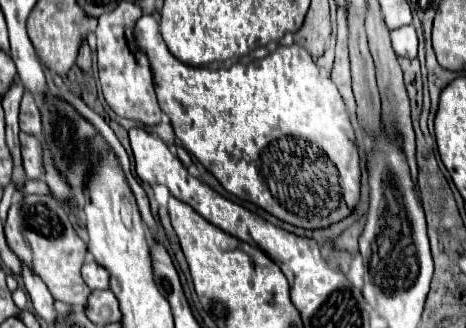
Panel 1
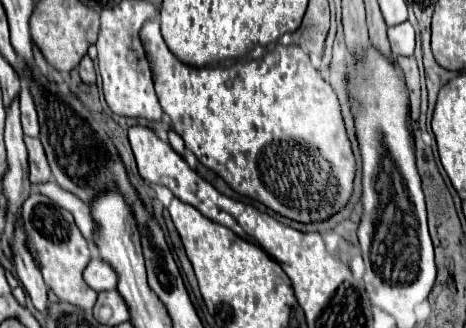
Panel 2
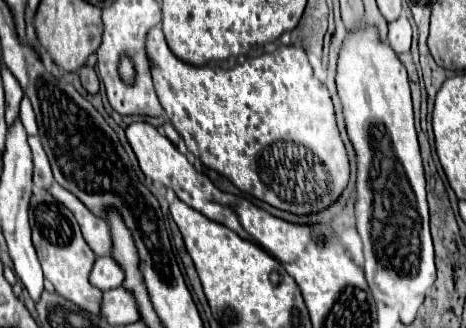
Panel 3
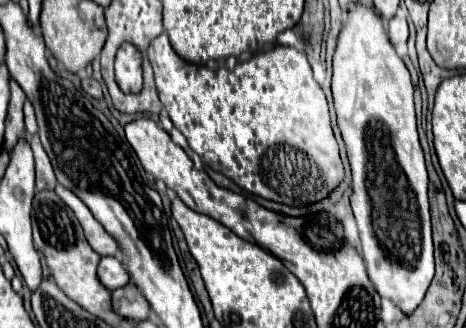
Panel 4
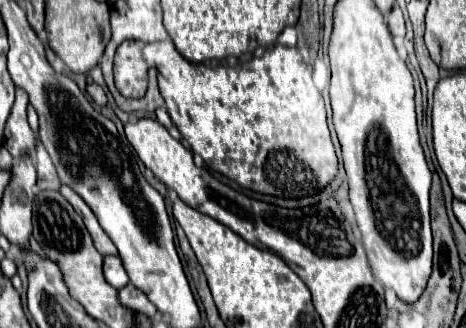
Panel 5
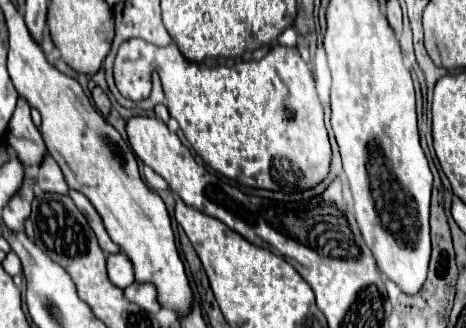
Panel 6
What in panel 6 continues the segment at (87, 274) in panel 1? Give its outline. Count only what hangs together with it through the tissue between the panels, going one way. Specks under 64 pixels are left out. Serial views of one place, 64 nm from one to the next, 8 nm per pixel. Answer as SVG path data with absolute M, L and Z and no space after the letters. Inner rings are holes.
M120 252L120 254L110 254L106 258L106 268L108 268L108 278L114 286L126 288L134 282L134 270L130 260Z

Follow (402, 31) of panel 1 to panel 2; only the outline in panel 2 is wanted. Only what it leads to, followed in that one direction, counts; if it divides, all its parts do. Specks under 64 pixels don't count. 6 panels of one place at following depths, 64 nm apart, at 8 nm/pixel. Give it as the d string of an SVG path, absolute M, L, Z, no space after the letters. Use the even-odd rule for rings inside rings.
M410 22L388 28L388 38L394 56L412 56L414 54L414 28Z

